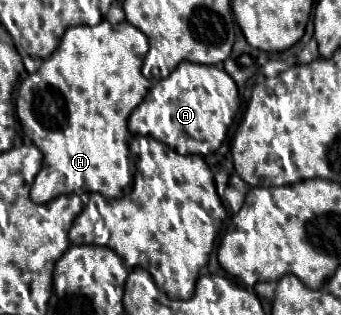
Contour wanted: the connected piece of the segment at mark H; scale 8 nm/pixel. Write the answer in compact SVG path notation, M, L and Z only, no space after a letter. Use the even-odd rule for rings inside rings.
M102 21L102 23L94 25L94 27L88 27L88 25L70 27L70 29L64 33L64 37L62 37L58 49L42 63L42 67L40 67L36 73L28 76L28 79L24 79L24 81L20 83L18 97L16 97L16 115L18 115L18 119L20 119L20 125L22 125L24 135L28 135L28 137L34 141L34 145L36 145L36 147L42 151L42 155L44 155L44 163L42 163L44 167L42 167L40 173L36 175L34 185L32 185L32 191L30 191L30 199L32 199L34 203L48 203L48 201L54 199L56 195L64 195L64 193L82 195L82 193L92 193L92 191L96 191L96 193L100 193L100 195L104 195L104 197L122 197L124 191L130 187L130 183L133 182L133 171L129 151L130 133L128 127L126 127L126 121L128 121L132 109L144 99L144 95L146 95L148 89L150 89L150 81L148 81L148 79L142 75L142 71L140 71L140 69L142 69L142 59L144 59L146 53L148 53L148 39L146 39L146 35L144 35L140 29L136 29L134 25L130 25L128 21L118 23L118 25L112 25L112 23L108 23L108 21Z

